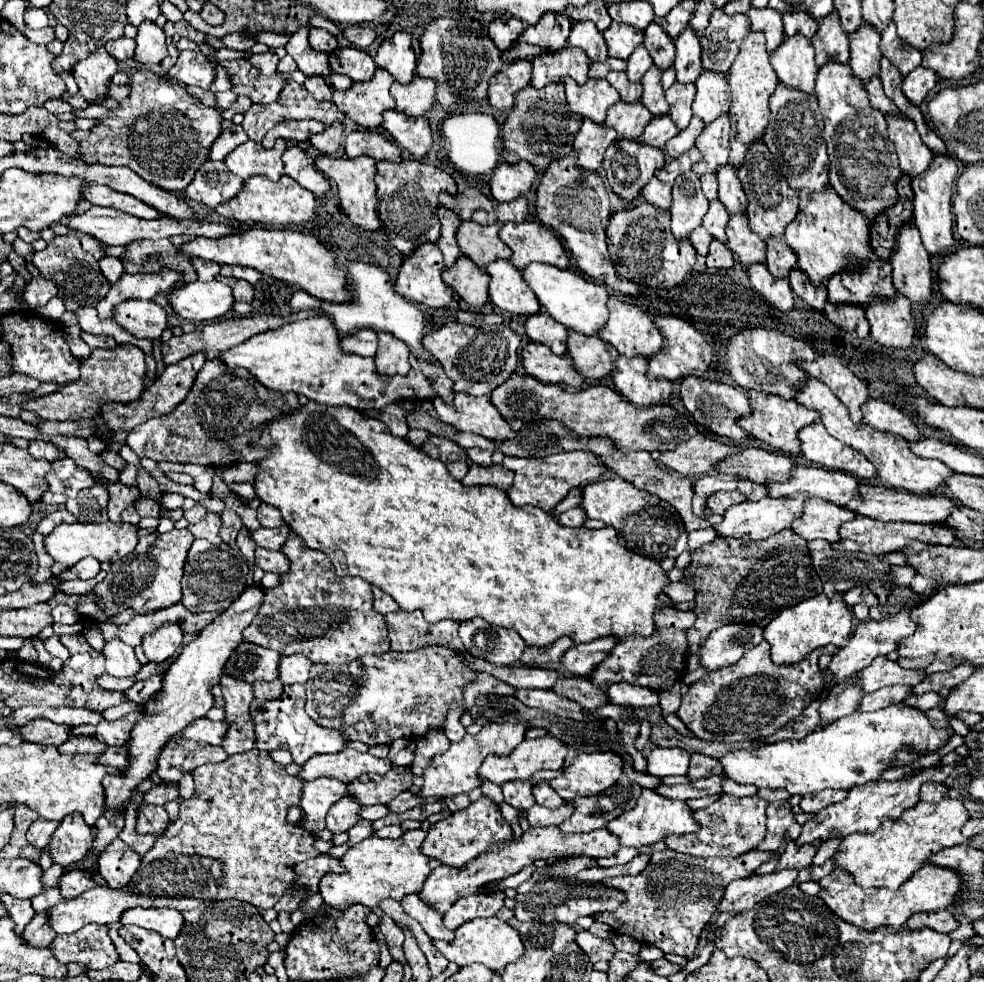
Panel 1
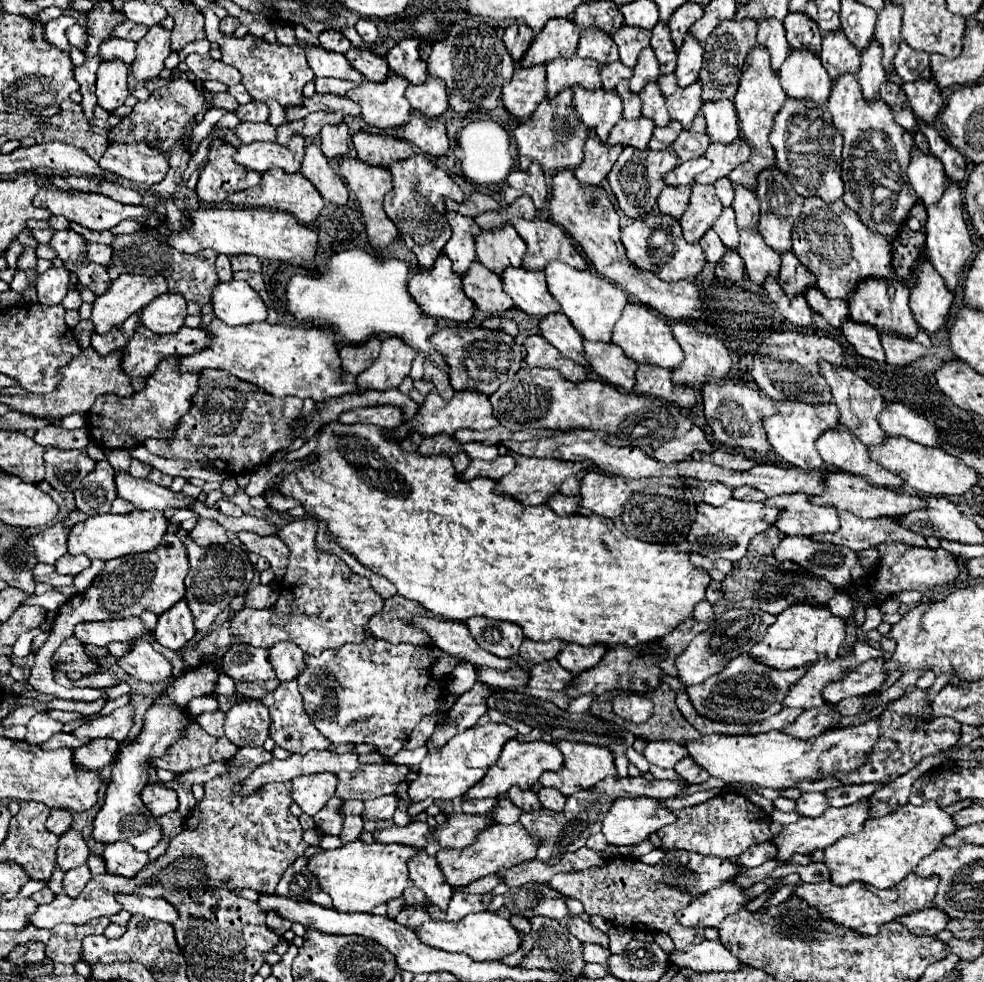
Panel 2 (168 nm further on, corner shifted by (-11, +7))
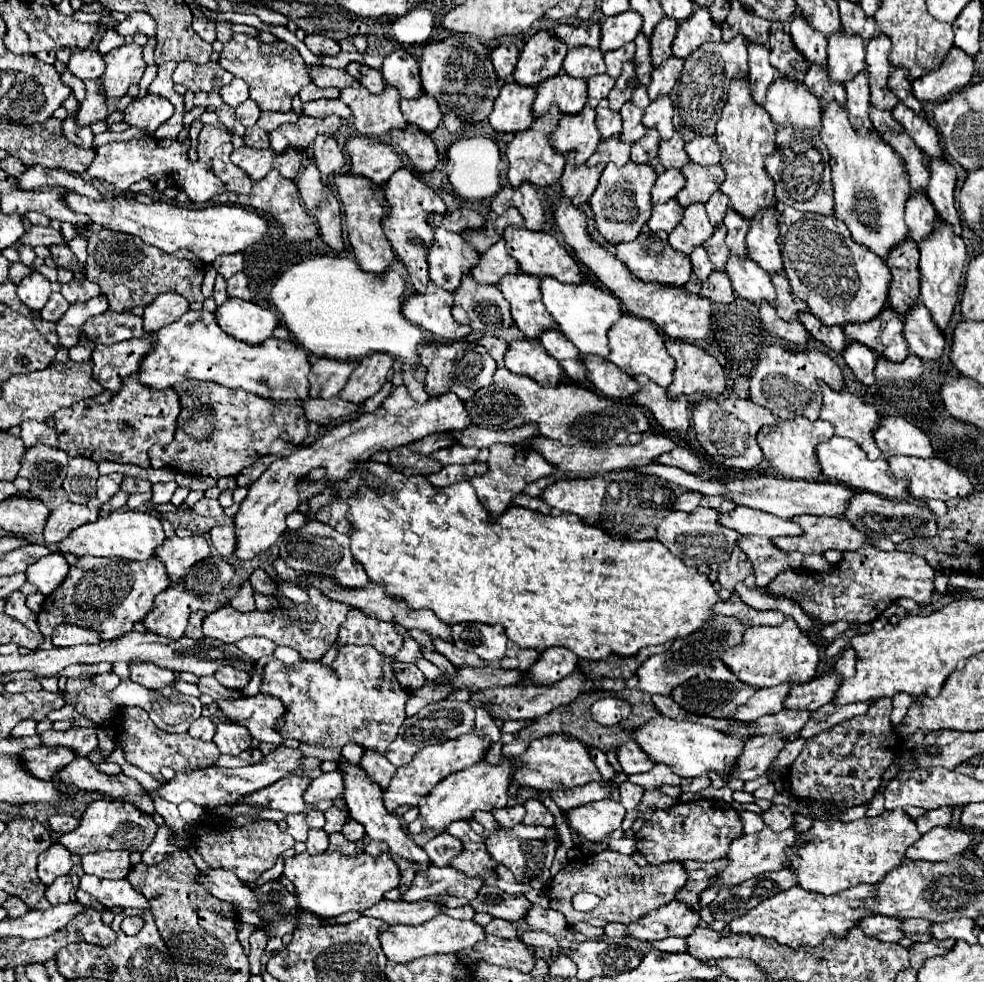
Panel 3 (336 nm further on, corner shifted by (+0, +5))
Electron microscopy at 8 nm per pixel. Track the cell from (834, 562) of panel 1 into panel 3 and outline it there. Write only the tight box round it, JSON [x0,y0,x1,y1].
[737,536,803,586]

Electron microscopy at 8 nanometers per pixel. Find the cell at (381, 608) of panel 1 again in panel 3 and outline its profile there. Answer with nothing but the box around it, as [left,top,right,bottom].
[279,518,369,588]

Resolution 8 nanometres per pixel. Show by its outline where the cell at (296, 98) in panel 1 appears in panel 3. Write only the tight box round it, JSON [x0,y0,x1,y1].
[303,100,351,118]

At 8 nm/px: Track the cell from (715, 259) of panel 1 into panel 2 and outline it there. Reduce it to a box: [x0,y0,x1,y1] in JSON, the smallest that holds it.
[716,250,744,282]

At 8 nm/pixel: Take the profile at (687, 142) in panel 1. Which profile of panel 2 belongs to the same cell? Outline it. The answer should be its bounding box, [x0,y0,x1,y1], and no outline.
[672,116,710,162]

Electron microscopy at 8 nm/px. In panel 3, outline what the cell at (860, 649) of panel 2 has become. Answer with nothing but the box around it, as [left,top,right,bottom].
[729,684,791,722]

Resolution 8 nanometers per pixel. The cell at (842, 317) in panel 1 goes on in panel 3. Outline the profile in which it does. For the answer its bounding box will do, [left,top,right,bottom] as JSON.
[843,342,875,386]

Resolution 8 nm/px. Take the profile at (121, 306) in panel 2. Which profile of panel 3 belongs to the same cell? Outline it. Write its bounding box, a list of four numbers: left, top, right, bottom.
[55,294,109,348]

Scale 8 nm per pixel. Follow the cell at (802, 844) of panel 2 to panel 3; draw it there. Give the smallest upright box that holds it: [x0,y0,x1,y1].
[709,828,797,888]

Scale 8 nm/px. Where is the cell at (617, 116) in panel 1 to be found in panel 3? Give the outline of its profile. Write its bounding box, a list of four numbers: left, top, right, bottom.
[585,138,631,166]

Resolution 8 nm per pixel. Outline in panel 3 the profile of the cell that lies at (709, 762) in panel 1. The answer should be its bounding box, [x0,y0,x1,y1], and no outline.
[627,764,681,790]

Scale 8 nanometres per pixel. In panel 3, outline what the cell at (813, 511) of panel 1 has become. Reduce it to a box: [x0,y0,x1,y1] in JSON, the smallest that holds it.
[719,506,803,538]

